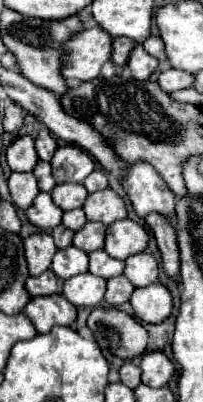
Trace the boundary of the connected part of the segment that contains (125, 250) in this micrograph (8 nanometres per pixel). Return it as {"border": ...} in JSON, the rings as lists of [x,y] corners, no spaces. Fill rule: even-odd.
{"border":[[[118,220],[108,226],[104,250],[118,260],[126,260],[132,254],[144,252],[148,246],[148,232],[132,220]]]}

